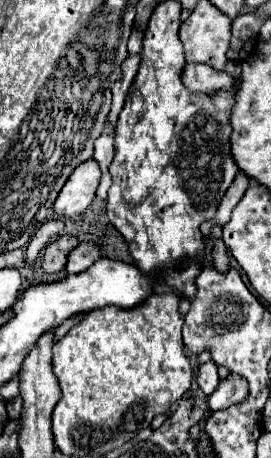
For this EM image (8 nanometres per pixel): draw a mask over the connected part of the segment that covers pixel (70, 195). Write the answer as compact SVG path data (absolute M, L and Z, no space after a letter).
M87 160L69 176L69 184L61 188L59 198L55 200L55 212L63 218L73 218L83 214L95 198L95 190L101 180L101 170L95 160Z

